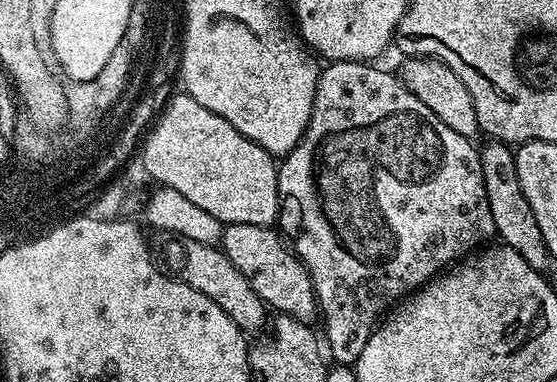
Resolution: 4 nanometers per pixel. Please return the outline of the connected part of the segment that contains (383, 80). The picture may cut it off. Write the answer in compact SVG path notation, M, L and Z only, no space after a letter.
M340 60L327 62L319 70L318 84L312 105L310 124L302 135L302 140L288 154L281 156L278 163L278 221L281 234L288 240L298 260L306 266L314 286L314 297L322 319L324 343L330 346L329 358L338 365L352 365L360 357L364 345L376 324L387 314L391 305L397 304L403 297L415 292L424 283L430 282L443 269L449 268L455 261L469 256L475 249L481 248L487 241L495 238L492 209L488 209L488 193L484 189L484 173L480 165L480 151L471 140L460 137L460 133L448 129L420 97L413 95L401 78L390 71L381 71L370 61Z

